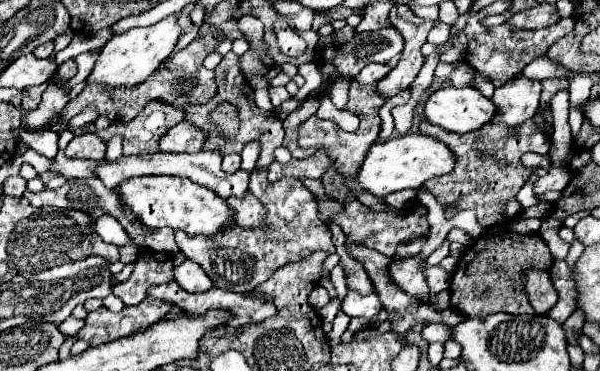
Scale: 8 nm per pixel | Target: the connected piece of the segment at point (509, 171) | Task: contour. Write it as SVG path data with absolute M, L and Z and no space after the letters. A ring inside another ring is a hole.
M532 119L526 121L522 129L518 129L518 137L502 137L502 129L490 123L470 133L450 133L442 127L434 127L424 121L420 123L418 131L446 143L446 147L456 157L456 165L450 175L430 179L426 181L426 187L432 191L440 205L458 205L458 209L474 209L482 227L492 227L494 223L510 221L520 213L516 193L530 175L530 169L520 163L520 155L526 151L544 155L550 149L550 137L546 137L546 133L538 133L538 129L534 129Z

